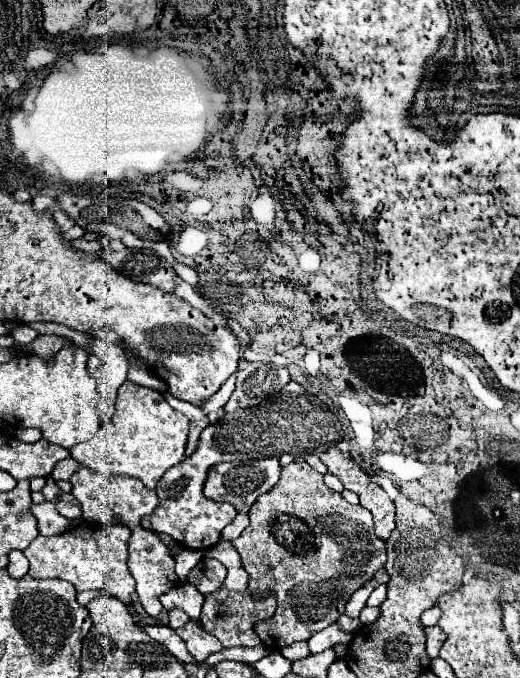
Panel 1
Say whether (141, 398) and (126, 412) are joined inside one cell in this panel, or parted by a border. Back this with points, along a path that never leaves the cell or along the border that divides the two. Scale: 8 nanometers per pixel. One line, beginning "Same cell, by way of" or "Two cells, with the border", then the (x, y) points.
Same cell, by way of (137, 409)

